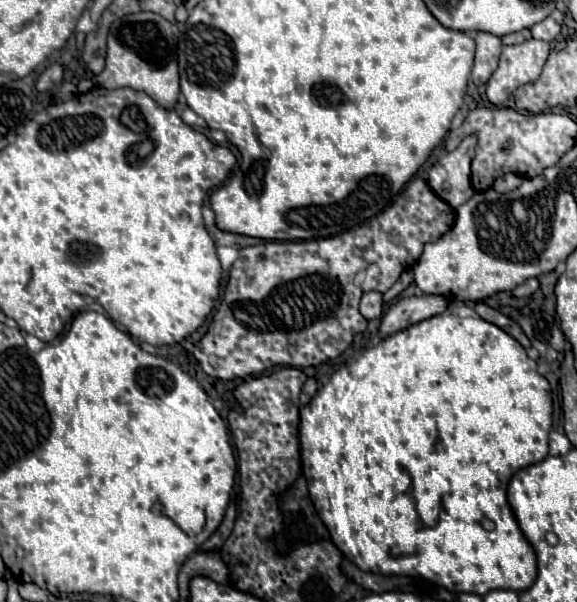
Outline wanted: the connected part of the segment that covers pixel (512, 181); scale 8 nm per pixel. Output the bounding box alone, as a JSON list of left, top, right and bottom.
[496,173,522,193]

